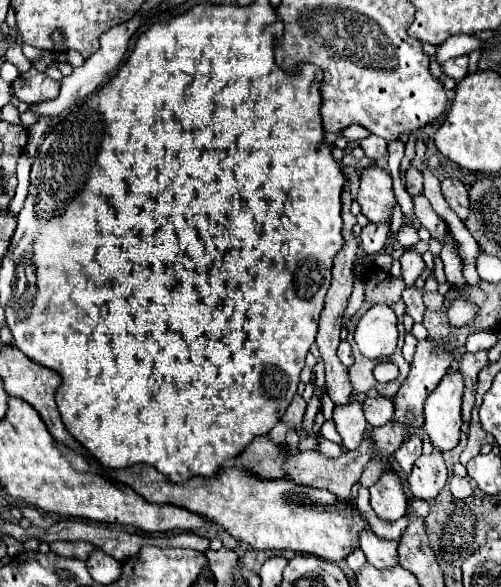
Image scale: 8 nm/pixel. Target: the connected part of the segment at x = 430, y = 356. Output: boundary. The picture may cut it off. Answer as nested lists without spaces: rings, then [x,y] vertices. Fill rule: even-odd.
[[[428,338],[418,342],[414,362],[410,364],[410,374],[394,398],[394,406],[396,406],[394,424],[404,424],[408,428],[410,436],[422,428],[422,424],[424,424],[424,400],[438,386],[438,382],[442,380],[442,376],[446,374],[446,370],[450,368],[450,362],[452,362],[452,354],[436,350],[436,346],[438,344],[428,340]]]

